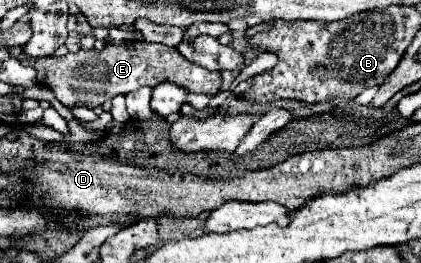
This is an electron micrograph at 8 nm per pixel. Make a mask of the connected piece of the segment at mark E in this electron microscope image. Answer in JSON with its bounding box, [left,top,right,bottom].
[25,41,221,109]

